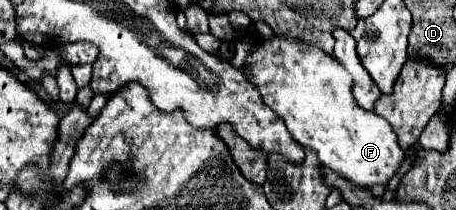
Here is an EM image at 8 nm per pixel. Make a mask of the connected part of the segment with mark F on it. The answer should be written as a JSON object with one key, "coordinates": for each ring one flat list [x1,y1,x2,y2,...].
{"coordinates":[[276,34,270,42,260,42,250,48,244,70,248,82,256,86,264,104,270,106,286,122,290,136,300,146,312,148,318,154,320,164,340,172,340,176,344,176,346,180,370,188,376,184,386,184,404,162,406,152,398,146,392,126,384,118,376,116,374,112,364,112,364,108,356,104,352,96,352,76,334,56,326,54,324,50]]}

